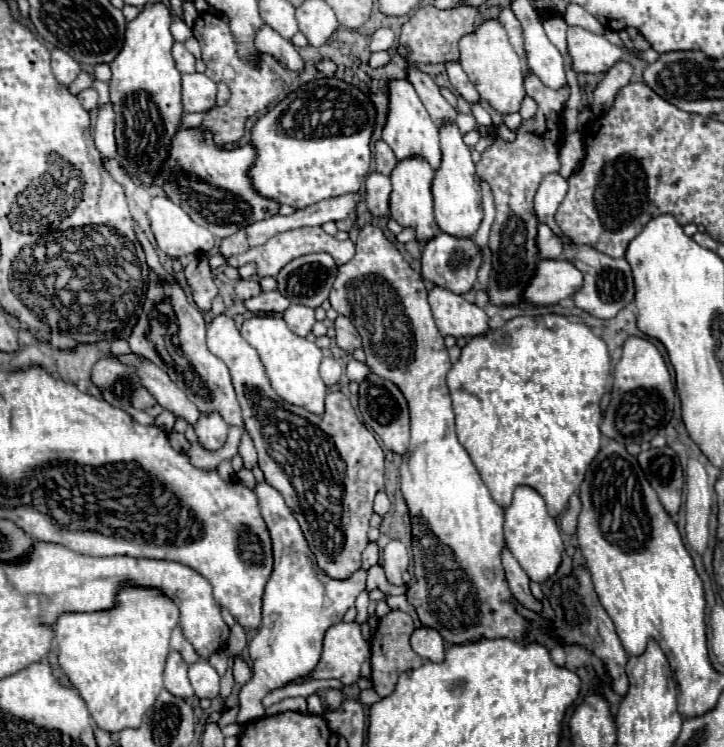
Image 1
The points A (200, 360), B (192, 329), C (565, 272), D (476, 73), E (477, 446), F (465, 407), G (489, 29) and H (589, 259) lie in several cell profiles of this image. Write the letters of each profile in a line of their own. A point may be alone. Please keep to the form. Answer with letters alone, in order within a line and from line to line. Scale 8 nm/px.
A B
C
D G
E F
H

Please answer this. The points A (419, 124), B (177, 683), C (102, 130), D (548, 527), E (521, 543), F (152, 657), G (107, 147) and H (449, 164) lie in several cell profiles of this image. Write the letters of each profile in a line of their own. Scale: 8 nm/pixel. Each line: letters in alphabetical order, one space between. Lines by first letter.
A
B
C G
D E
F
H

